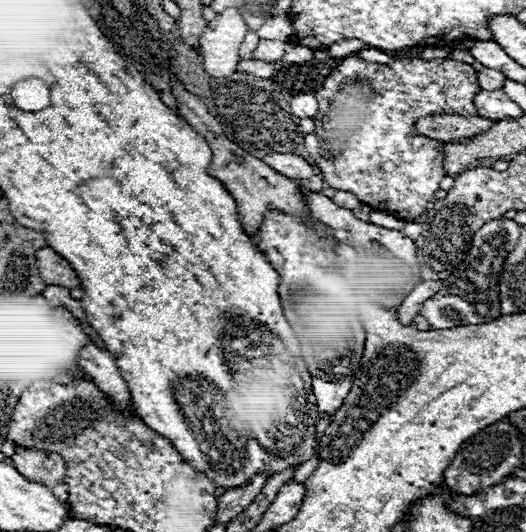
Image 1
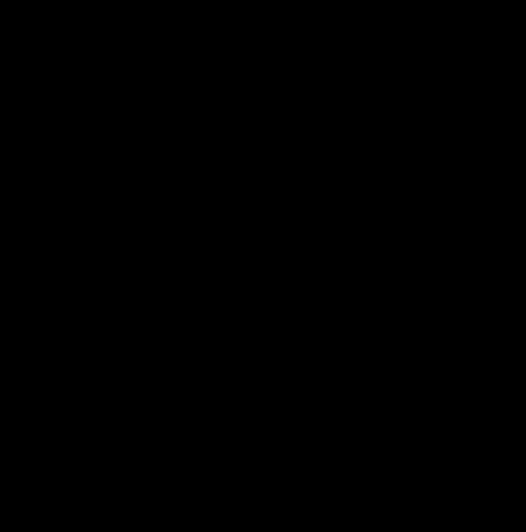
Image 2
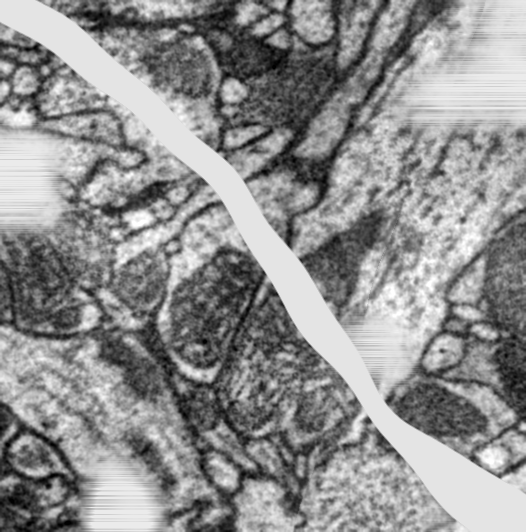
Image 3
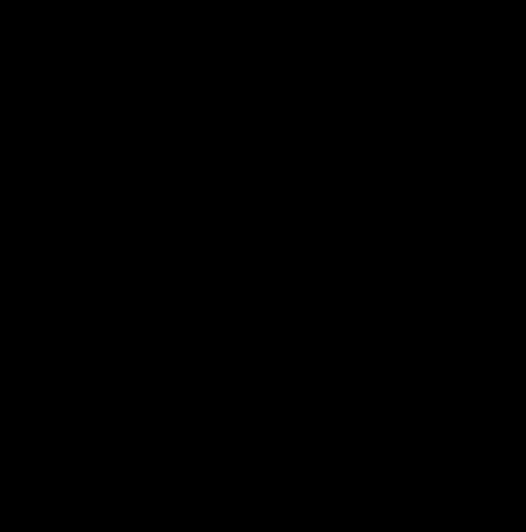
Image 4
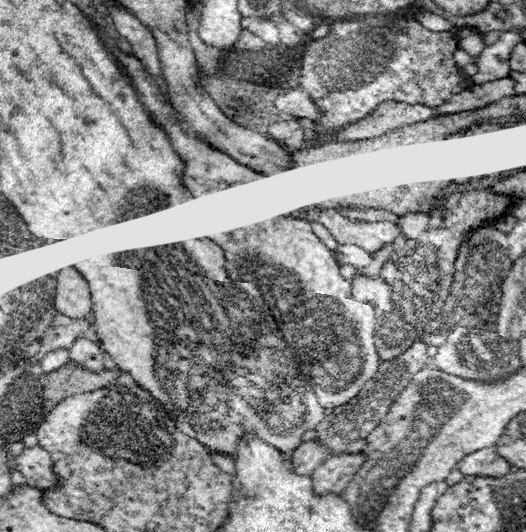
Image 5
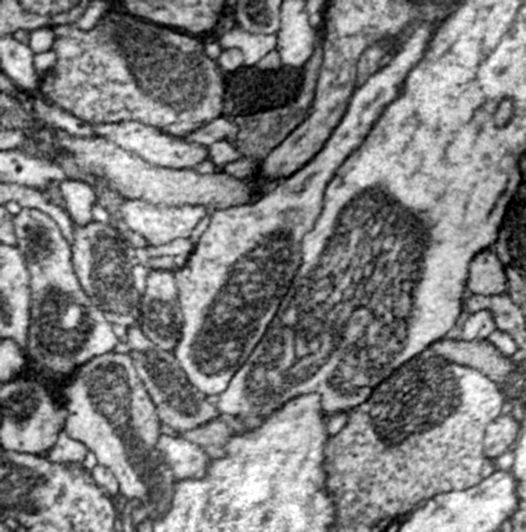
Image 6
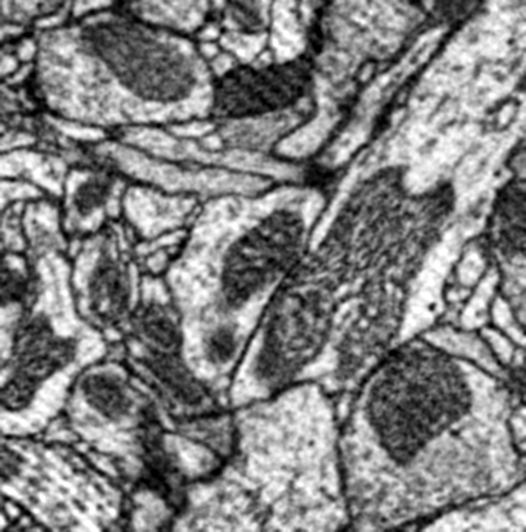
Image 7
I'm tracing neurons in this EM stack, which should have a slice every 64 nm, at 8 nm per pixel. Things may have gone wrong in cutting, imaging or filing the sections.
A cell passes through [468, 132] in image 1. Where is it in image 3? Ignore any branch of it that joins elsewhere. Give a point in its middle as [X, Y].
[102, 126]

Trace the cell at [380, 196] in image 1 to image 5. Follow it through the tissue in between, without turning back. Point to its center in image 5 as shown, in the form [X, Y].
[377, 59]

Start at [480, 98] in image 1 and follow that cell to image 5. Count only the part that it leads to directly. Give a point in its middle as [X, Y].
[479, 96]

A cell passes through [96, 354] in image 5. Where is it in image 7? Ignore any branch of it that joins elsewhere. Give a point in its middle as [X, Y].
[475, 313]

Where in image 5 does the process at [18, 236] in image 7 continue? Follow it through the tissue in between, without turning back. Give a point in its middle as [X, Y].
[519, 240]

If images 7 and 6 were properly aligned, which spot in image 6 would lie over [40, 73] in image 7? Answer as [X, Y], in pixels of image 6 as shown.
[53, 67]

